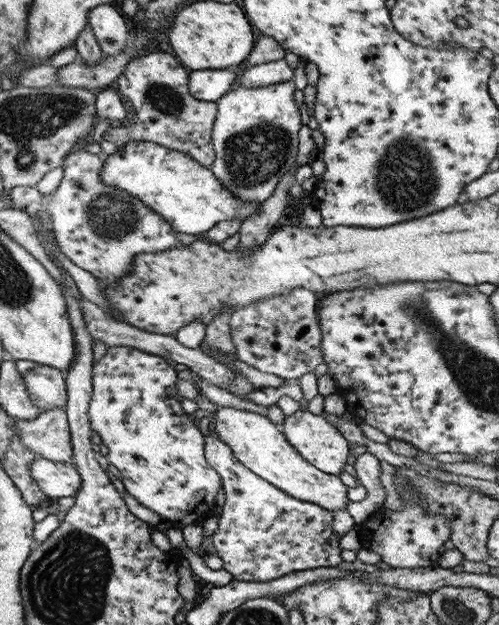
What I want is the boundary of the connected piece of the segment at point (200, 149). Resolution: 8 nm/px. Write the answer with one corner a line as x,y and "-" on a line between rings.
150,53
132,58
123,67
122,73
118,75
115,82
118,95
124,96
123,99
130,101
135,111
135,118
128,127
119,126
119,123
118,125
112,124
104,132
103,139
111,141
118,148
126,147
129,142
135,140
157,143
162,148
185,153
196,163
208,168
215,156
211,144
211,129
215,118
216,104
215,102
204,102
189,94
187,88
188,74
188,69
184,68
176,57
172,57
168,53

